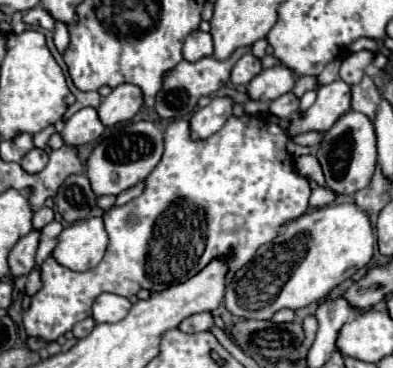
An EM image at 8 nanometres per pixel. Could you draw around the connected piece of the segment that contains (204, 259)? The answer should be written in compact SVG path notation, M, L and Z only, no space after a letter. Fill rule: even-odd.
M243 113L241 117L231 115L231 117L227 119L227 123L225 123L213 137L207 137L205 141L191 141L191 139L189 139L189 131L187 131L185 119L175 119L175 121L171 121L169 127L167 127L167 131L165 131L165 153L163 153L159 165L153 169L153 173L145 179L147 187L145 187L143 195L137 197L137 199L133 199L131 203L127 203L127 205L123 205L123 207L111 207L109 211L103 213L105 229L107 229L107 233L109 233L109 247L107 247L107 253L105 253L103 261L101 261L95 269L83 271L83 273L71 271L71 269L63 267L61 263L57 263L57 261L53 259L53 255L49 255L47 261L41 265L43 289L41 289L37 295L31 297L31 305L29 305L29 309L25 311L25 315L23 315L23 325L25 325L27 333L33 333L33 337L49 337L49 341L55 341L57 337L61 337L61 335L65 335L67 331L71 331L71 327L73 327L75 323L79 323L79 321L83 321L83 319L87 319L87 317L91 315L91 305L93 305L93 301L95 301L101 293L107 291L107 293L115 293L115 295L121 295L121 297L127 297L127 299L129 299L129 297L133 297L139 289L161 291L161 289L167 289L167 287L177 285L177 283L181 283L181 281L187 281L189 277L193 277L195 273L199 273L211 259L215 259L215 257L219 257L219 255L229 255L231 251L235 251L235 255L229 255L229 275L227 275L227 277L231 279L233 273L235 273L241 265L245 265L261 245L273 241L273 237L277 235L277 229L279 229L281 225L285 225L287 221L293 221L293 219L301 217L301 215L307 213L307 209L309 209L311 187L309 187L307 179L301 177L301 175L295 171L295 163L293 163L293 157L291 157L289 151L287 151L287 143L289 143L289 135L287 135L279 125L267 123L267 121L263 121L263 119L259 119L259 117L251 115L251 113ZM129 213L137 215L137 217L139 217L139 223L129 225L129 223L127 223Z

